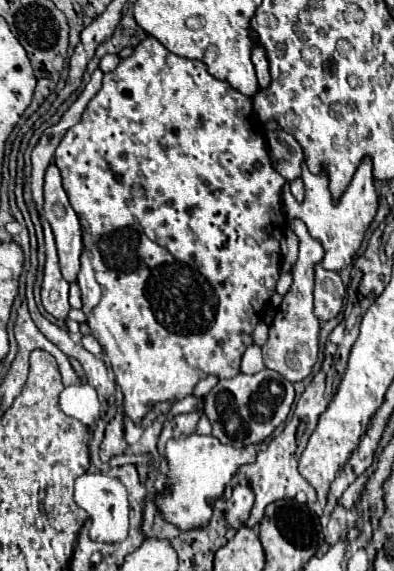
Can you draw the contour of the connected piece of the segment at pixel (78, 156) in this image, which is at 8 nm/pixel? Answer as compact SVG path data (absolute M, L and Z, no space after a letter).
M147 36L143 42L139 42L139 46L135 46L129 58L121 60L113 72L103 76L103 86L85 108L83 118L67 130L61 144L57 146L55 164L61 170L63 188L81 220L83 230L85 248L81 254L81 270L77 278L83 296L83 312L87 316L91 334L105 348L115 380L123 392L125 416L131 418L133 424L141 424L143 416L157 402L173 402L179 400L177 396L189 396L195 384L209 374L215 374L219 378L237 376L239 360L245 348L251 344L251 332L255 324L263 320L263 312L267 310L269 300L275 294L281 258L279 240L287 224L281 204L281 194L287 180L271 166L263 128L257 120L253 120L251 98L237 92L229 82L211 76L201 60L181 58L169 52L157 38Z

